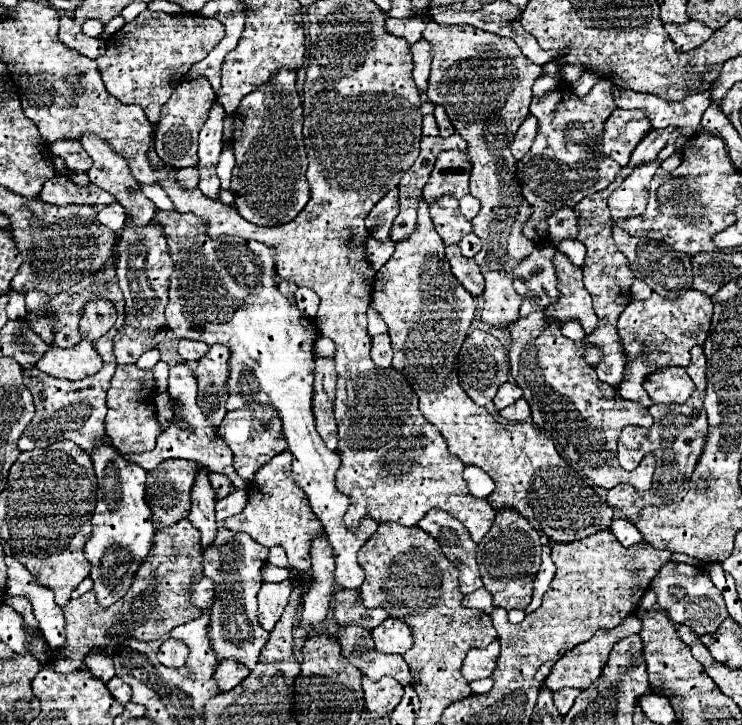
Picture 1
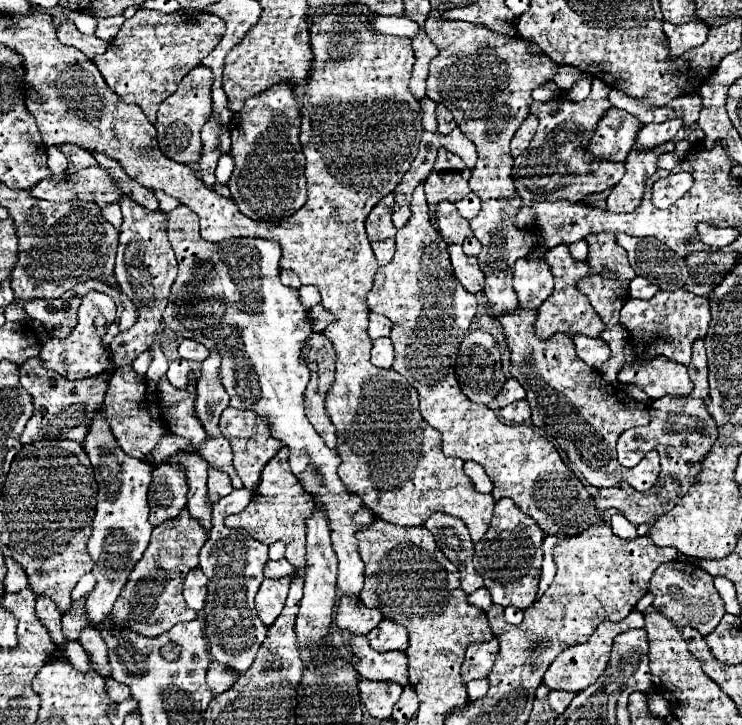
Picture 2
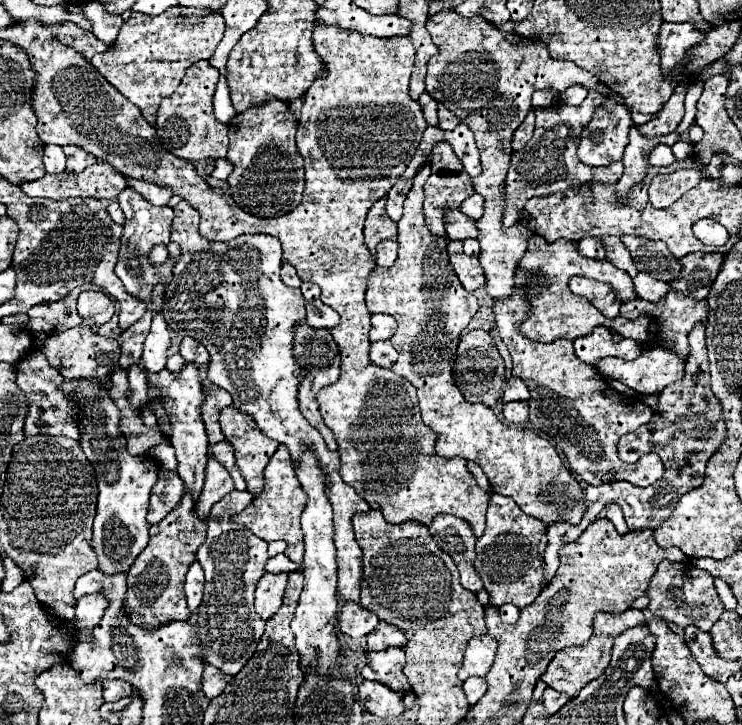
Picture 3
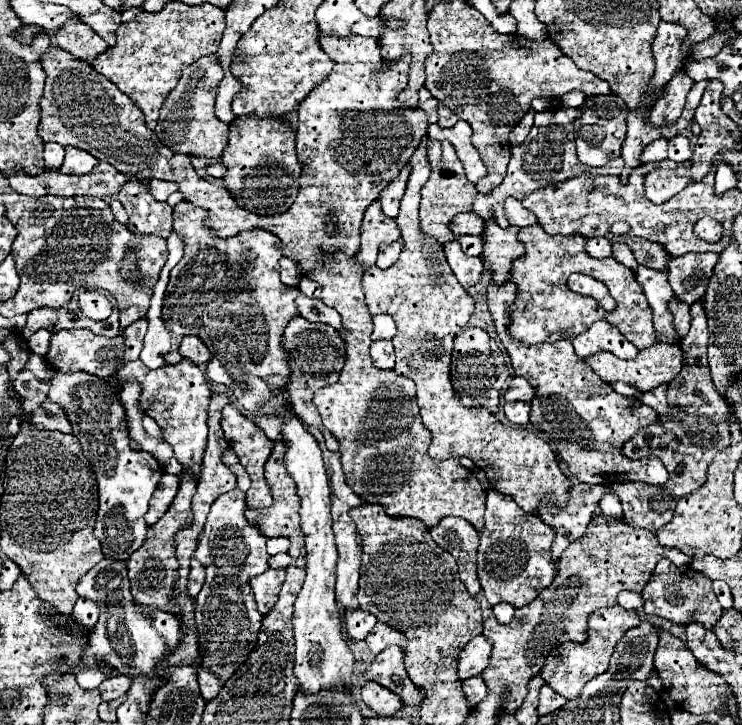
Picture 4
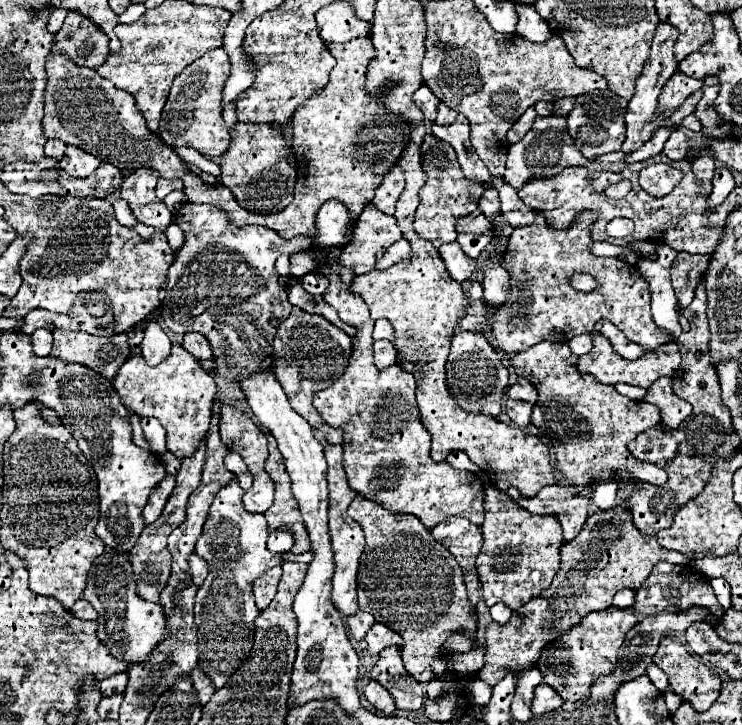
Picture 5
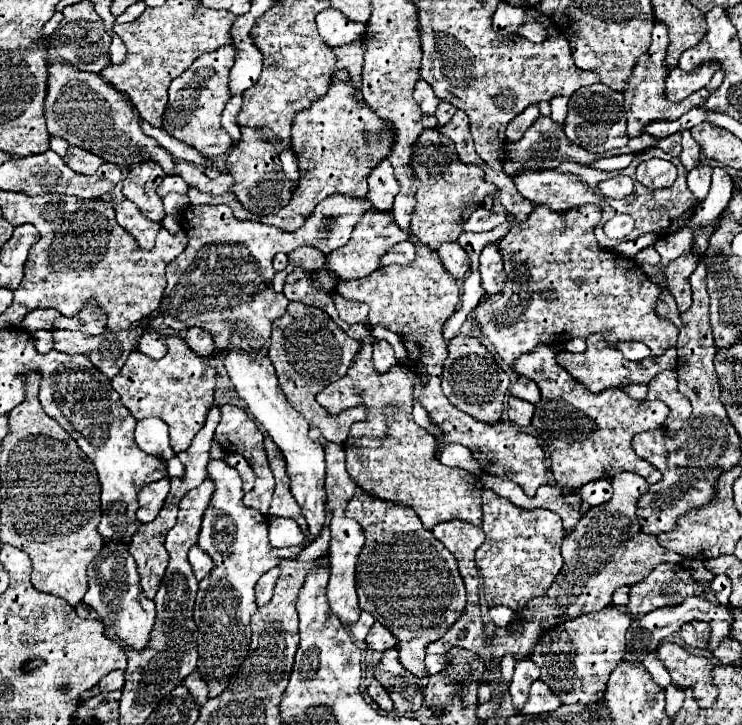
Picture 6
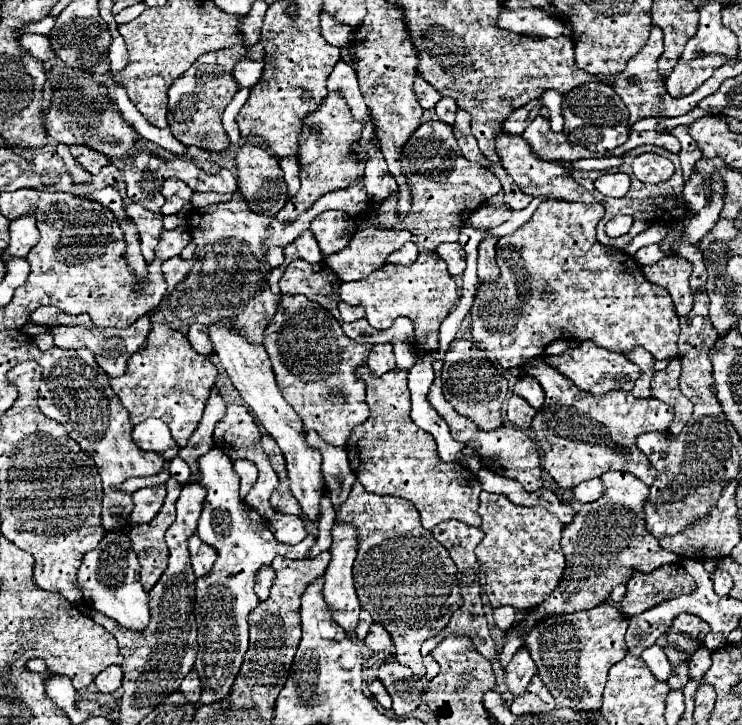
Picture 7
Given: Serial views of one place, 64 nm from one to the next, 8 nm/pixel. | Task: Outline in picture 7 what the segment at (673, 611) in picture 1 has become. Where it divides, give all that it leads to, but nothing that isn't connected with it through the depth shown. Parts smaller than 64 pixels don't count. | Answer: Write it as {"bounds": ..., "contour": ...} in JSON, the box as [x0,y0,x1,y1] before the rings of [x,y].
{"bounds":[620,564,696,616],"contour":[[[664,564],[650,574],[636,572],[626,584],[626,596],[620,602],[620,610],[626,616],[636,616],[648,608],[658,606],[664,600],[672,600],[696,590],[694,578],[682,564]]]}

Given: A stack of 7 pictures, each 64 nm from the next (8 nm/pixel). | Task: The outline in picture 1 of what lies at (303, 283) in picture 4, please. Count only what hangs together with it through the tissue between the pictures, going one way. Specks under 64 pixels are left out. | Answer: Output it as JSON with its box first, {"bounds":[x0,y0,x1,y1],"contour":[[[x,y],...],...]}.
{"bounds":[296,288,318,320],"contour":[[[298,288],[296,290],[296,306],[300,308],[302,316],[308,316],[312,320],[318,310],[318,296],[314,292],[308,292],[308,288]]]}

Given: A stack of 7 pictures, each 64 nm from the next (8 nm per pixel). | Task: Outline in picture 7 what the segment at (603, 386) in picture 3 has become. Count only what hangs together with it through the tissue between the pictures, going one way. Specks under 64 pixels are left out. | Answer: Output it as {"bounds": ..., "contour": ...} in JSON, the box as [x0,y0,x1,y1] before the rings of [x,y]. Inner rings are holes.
{"bounds":[478,238,674,488],"contour":[[[486,238],[480,244],[480,254],[478,254],[478,276],[480,282],[496,282],[500,276],[500,268],[496,264],[496,242],[498,238]],[[546,352],[530,360],[522,368],[526,374],[534,376],[546,394],[542,410],[536,412],[532,420],[532,430],[536,440],[544,450],[542,466],[554,478],[560,488],[574,488],[584,480],[600,478],[608,470],[632,472],[646,486],[652,486],[658,472],[650,460],[636,448],[636,436],[644,432],[666,432],[674,412],[668,404],[646,398],[638,400],[630,392],[608,392],[604,396],[594,396],[572,384],[566,376],[556,372],[550,364],[544,364]]]}

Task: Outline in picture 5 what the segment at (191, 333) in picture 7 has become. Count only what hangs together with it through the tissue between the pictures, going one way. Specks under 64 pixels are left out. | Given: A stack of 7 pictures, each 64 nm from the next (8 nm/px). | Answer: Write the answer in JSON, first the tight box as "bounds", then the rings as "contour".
{"bounds":[184,334,212,360],"contour":[[[186,334],[184,336],[184,350],[188,350],[196,360],[210,360],[212,352],[208,346],[208,340],[202,334]]]}

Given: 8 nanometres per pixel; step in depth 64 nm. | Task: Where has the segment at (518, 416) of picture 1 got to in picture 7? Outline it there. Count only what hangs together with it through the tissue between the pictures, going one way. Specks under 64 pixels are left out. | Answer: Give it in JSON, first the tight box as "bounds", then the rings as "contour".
{"bounds":[506,394,536,430],"contour":[[[512,394],[512,396],[510,396],[506,416],[508,416],[508,420],[510,420],[512,424],[516,424],[518,428],[526,430],[526,428],[530,428],[534,414],[536,414],[536,410],[534,410],[524,398],[520,398],[518,394]]]}

